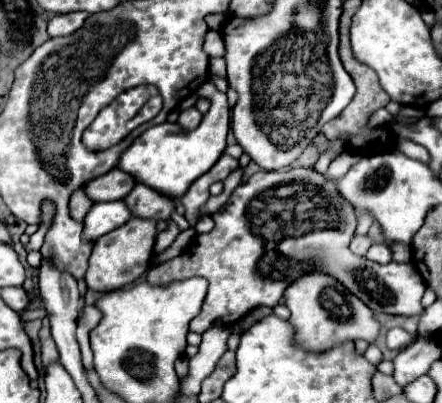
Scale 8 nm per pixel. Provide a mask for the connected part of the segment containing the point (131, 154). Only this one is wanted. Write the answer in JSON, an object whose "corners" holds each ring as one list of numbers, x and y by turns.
{"corners":[[208,81,200,87,197,94,210,101,210,108,194,131,184,131,176,123,150,127,138,139,134,139,134,143,120,155,120,161,116,165,120,171,132,175,136,183,144,183,146,187,152,187,160,195,174,201,178,201,198,177,210,171,210,167,220,159,226,149,226,133,230,123,226,93,220,93,216,85]]}

